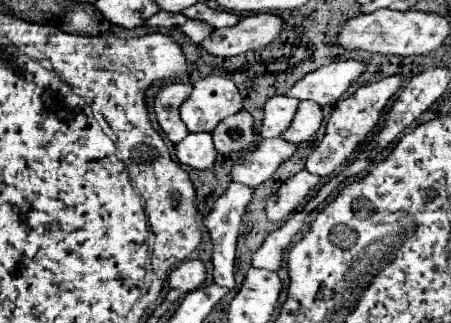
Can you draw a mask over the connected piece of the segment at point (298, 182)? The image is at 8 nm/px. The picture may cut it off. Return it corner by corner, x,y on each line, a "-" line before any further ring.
306,170
298,172
290,180
286,180
276,194
272,194
266,202
266,214
270,222
286,220
304,200
306,196
320,184
320,176
314,176

